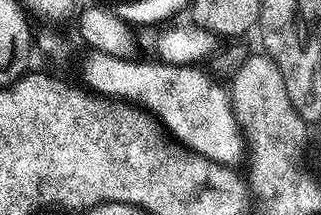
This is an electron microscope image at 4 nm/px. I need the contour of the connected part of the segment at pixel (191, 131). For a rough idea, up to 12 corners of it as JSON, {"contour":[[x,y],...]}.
{"contour":[[94,51],[82,84],[232,167],[245,142],[206,68]]}

